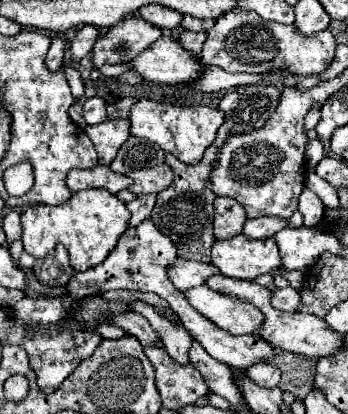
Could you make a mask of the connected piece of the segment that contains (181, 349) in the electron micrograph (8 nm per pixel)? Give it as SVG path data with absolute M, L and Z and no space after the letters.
M134 300L130 306L132 306L134 312L140 312L150 322L150 326L158 332L166 352L170 356L174 356L176 362L180 362L180 364L188 362L188 350L190 350L194 338L192 338L192 334L184 326L172 324L154 306L150 306L150 304L142 302L142 300Z

